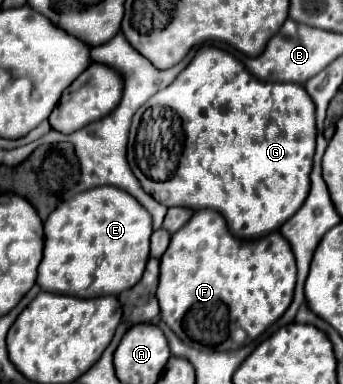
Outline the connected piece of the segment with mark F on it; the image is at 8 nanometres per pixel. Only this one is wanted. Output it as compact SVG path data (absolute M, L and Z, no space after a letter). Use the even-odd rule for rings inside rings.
M203 208L197 210L191 220L171 236L171 244L161 256L161 278L157 298L161 316L167 326L187 344L199 344L213 350L235 350L261 332L265 332L291 304L293 288L297 280L295 256L281 232L269 232L255 240L243 240L229 234L227 224L219 212Z

